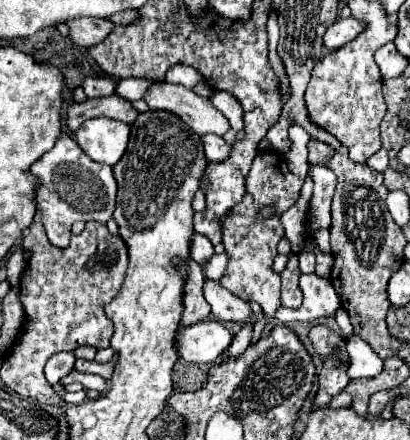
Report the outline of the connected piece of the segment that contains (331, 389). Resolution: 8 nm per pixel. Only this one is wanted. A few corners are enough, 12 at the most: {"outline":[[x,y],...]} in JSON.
{"outline":[[324,362],[314,408],[328,406],[350,382],[348,364]]}

